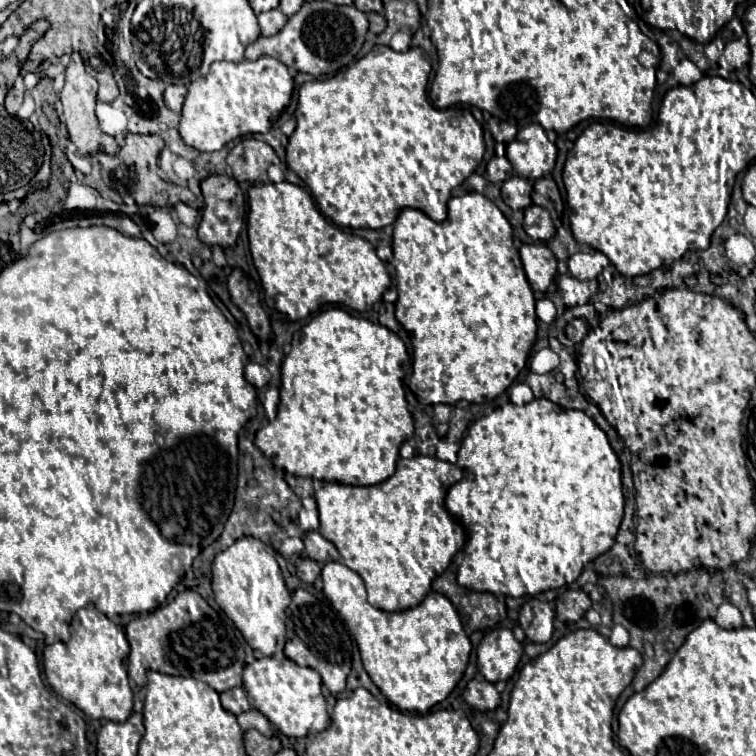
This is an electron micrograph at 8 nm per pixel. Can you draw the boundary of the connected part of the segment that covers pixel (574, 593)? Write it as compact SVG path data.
M575 588L575 590L565 590L557 600L555 600L555 604L557 604L557 618L561 620L561 622L577 622L579 618L583 618L585 616L585 612L591 608L591 600L589 600L589 596L583 592L583 590L579 590L579 588Z

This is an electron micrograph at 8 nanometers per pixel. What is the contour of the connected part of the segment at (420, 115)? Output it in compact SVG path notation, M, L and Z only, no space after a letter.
M375 46L367 56L361 60L356 60L345 70L338 71L329 80L311 80L305 82L299 90L299 102L295 110L297 118L297 128L289 137L287 144L287 166L309 186L311 194L315 196L315 202L319 204L321 212L331 218L333 224L343 226L343 228L385 228L395 222L399 212L403 208L415 208L425 212L431 220L443 222L447 218L447 200L451 198L451 190L461 186L479 166L479 162L485 154L485 142L483 142L482 126L473 118L473 114L467 108L459 108L459 112L449 112L449 110L437 110L429 100L427 100L427 87L429 74L431 73L431 62L429 56L425 54L423 48L409 48L407 52L395 52L389 46Z

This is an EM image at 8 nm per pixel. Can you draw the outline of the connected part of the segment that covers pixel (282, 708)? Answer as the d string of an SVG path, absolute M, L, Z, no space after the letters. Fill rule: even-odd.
M259 658L253 664L245 666L243 688L249 696L251 706L267 716L269 722L289 738L317 734L331 726L327 702L321 694L321 676L313 668L303 668L289 658Z

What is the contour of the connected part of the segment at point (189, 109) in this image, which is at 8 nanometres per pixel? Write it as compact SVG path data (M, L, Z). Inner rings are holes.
M261 56L253 62L215 62L205 76L189 84L179 134L183 142L195 150L221 150L241 136L269 132L279 114L289 106L291 94L293 78L289 76L287 66L271 56Z

